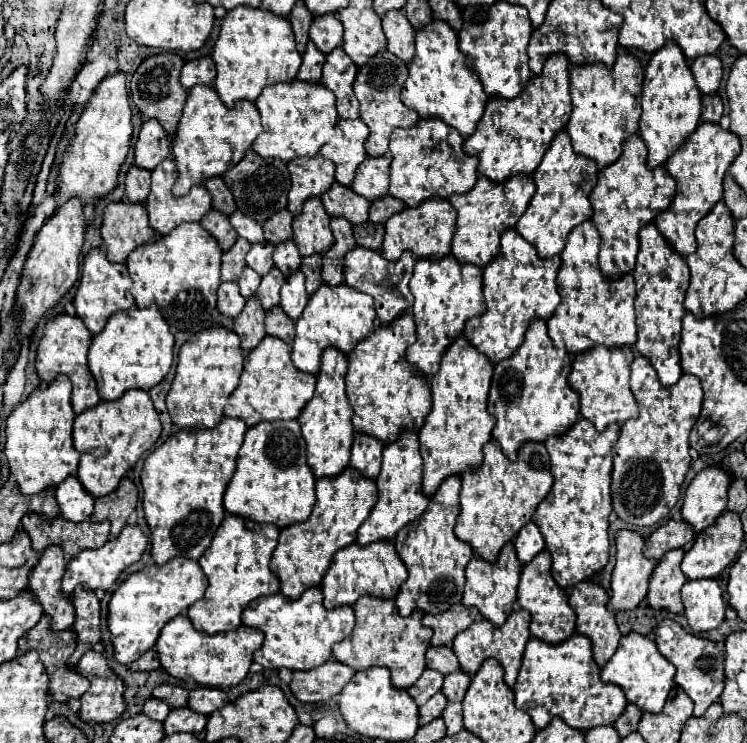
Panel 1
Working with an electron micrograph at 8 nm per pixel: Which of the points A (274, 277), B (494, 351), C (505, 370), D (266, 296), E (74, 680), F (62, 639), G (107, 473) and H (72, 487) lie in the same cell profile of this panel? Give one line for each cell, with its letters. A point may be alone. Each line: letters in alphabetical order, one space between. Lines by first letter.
A D
B
C
E F
G
H

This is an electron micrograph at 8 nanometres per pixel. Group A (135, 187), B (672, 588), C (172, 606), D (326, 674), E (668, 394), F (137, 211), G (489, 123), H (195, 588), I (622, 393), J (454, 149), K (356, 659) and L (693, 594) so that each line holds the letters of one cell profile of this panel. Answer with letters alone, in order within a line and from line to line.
A
B
C H
D
E
F
G
I
J
K
L

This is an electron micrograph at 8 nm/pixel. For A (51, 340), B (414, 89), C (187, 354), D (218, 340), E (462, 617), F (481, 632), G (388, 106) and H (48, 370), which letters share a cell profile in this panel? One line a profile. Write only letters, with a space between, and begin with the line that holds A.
A H
B
C D
E
F
G

